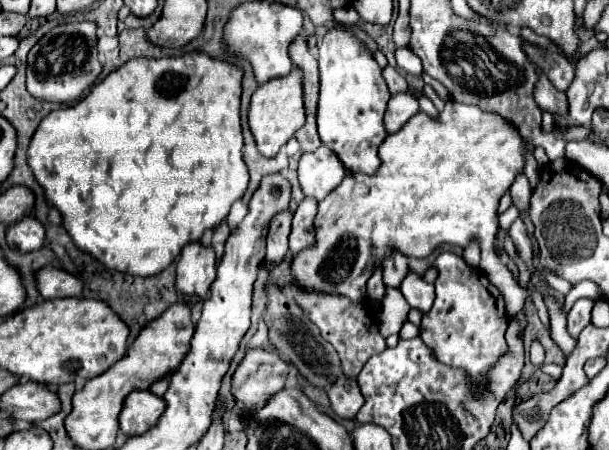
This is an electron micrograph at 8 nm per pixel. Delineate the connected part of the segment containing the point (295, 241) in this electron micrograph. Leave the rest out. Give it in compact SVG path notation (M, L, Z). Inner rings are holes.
M306 196L296 214L294 214L294 222L292 222L292 232L290 232L290 250L296 254L304 248L314 246L314 218L318 212L318 202L310 196Z

